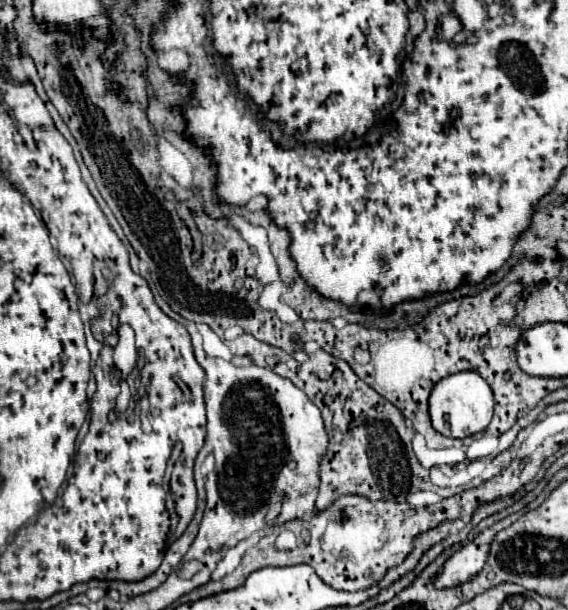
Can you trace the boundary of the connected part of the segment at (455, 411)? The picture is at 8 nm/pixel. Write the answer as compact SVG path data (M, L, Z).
M458 371L436 383L430 393L430 419L432 427L444 437L468 437L488 427L494 412L493 392L476 371Z

